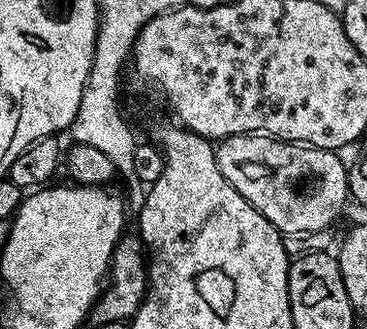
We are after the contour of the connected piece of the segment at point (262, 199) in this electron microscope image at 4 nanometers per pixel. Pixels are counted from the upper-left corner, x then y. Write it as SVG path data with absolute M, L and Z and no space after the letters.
M248 134L246 136L226 136L224 140L218 141L215 149L215 161L219 163L221 174L225 174L225 178L231 183L239 193L243 195L251 205L258 210L267 221L276 228L280 234L291 233L293 235L301 235L304 232L319 231L322 228L330 229L333 222L339 216L339 211L343 208L343 203L349 200L349 168L343 165L343 160L338 151L329 148L313 148L306 144L297 144L285 140L276 140L273 136L265 136L262 134Z

